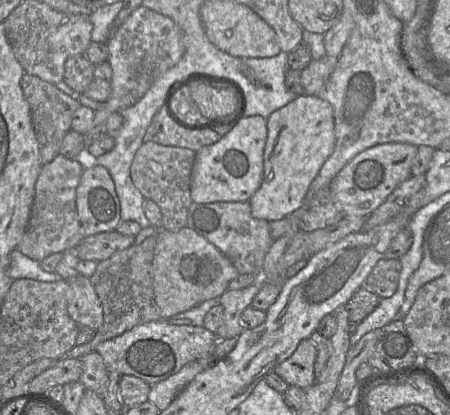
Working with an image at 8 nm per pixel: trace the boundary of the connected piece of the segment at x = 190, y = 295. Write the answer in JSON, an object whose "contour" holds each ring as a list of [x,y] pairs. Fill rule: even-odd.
{"contour":[[[187,226],[178,231],[159,228],[156,237],[152,271],[160,319],[173,317],[206,300],[218,299],[228,290],[229,282],[240,275],[226,255],[204,236]]]}

